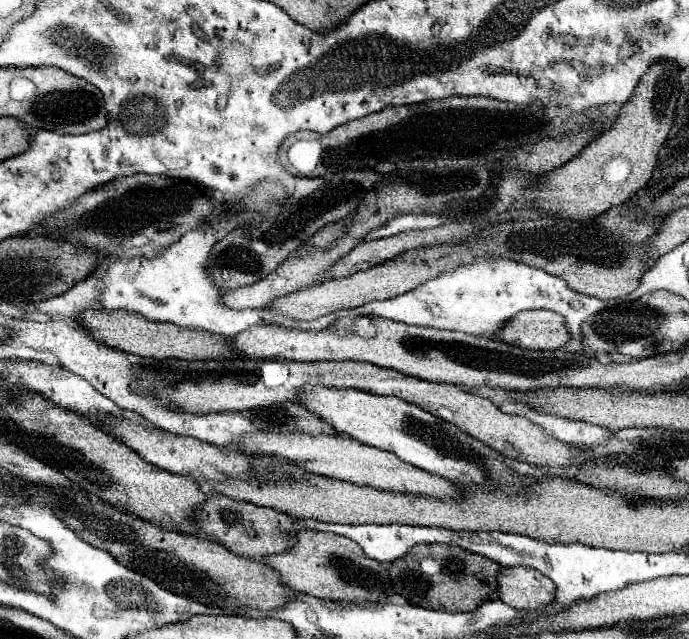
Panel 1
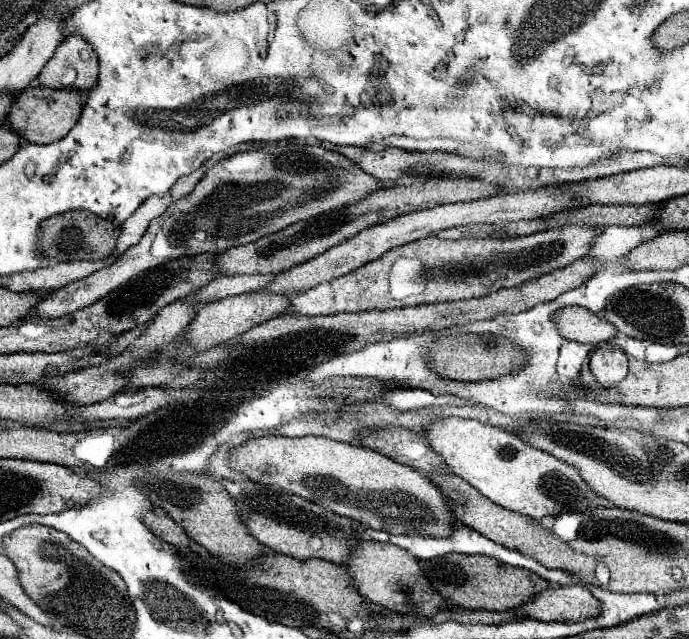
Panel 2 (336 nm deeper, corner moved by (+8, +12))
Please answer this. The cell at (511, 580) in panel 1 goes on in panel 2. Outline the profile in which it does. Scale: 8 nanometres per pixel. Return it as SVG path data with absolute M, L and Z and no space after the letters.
M582 584L550 586L548 590L536 594L522 606L522 614L544 620L544 622L576 622L580 618L590 618L598 610L596 598Z

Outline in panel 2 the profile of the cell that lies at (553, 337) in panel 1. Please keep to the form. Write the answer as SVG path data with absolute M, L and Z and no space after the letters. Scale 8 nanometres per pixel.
M564 306L556 312L554 318L558 332L566 340L574 342L586 342L586 344L598 344L606 342L616 334L616 328L598 314L582 308L582 306Z

